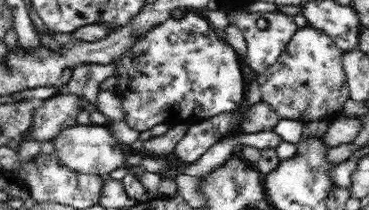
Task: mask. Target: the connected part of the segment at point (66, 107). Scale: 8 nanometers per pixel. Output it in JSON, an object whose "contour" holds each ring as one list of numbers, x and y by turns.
{"contour":[[58,93,53,97,43,100,42,108,36,110,32,118,32,139,38,139,40,144,47,140,54,140,60,132,70,126,76,126,76,116,81,111,81,99,74,94]]}

